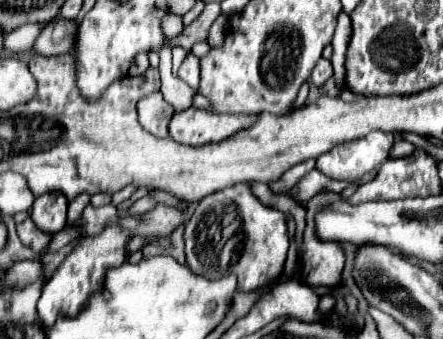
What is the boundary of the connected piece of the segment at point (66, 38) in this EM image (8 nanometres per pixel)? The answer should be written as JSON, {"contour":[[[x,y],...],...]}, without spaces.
{"contour":[[[56,17],[48,23],[34,41],[32,51],[46,57],[58,57],[74,51],[74,43],[78,37],[78,25],[72,19]]]}

